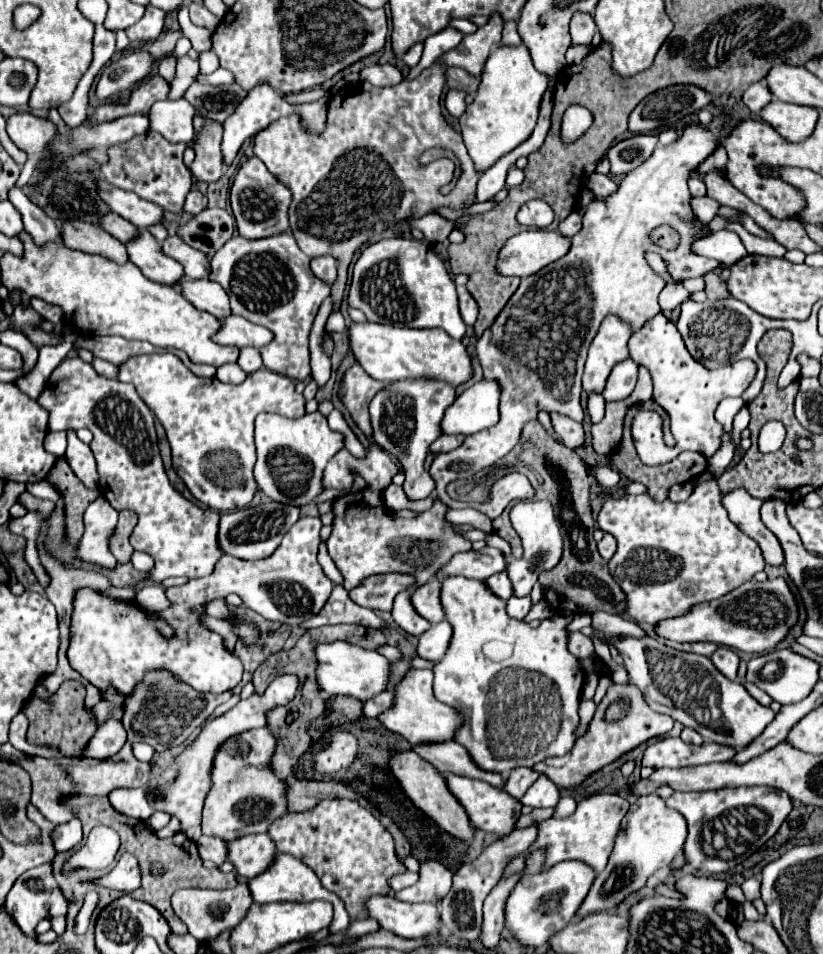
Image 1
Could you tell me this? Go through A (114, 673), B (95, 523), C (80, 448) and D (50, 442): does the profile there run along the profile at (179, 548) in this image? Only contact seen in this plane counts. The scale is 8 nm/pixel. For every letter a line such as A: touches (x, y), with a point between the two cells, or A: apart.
A: touches (211, 572)
B: touches (109, 503)
C: touches (95, 464)
D: touches (56, 430)

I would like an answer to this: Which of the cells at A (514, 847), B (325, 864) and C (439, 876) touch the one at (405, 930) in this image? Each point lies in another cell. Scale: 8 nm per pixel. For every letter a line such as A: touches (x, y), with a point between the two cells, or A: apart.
A: touches (440, 917)
B: touches (371, 898)
C: touches (413, 903)

